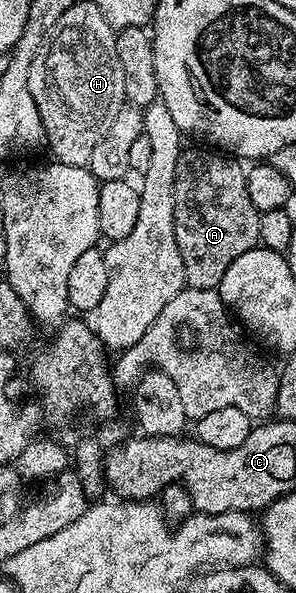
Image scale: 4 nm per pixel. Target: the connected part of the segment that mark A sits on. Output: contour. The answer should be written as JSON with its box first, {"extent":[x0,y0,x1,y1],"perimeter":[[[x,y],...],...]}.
{"extent":[173,150,259,290],"perimeter":[[[187,150],[180,155],[173,190],[175,233],[177,234],[177,246],[181,250],[181,258],[185,266],[186,287],[197,290],[218,289],[221,278],[225,278],[225,270],[229,270],[229,265],[237,258],[241,258],[245,250],[259,244],[259,211],[249,198],[247,168],[230,155],[220,155],[215,150],[207,151],[211,152]]]}

